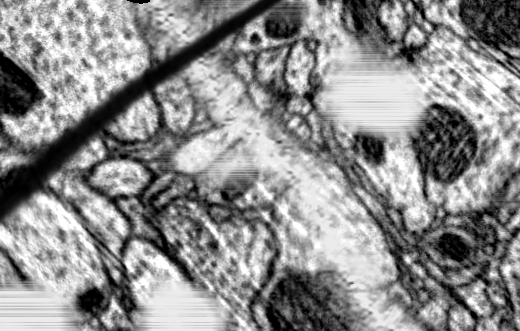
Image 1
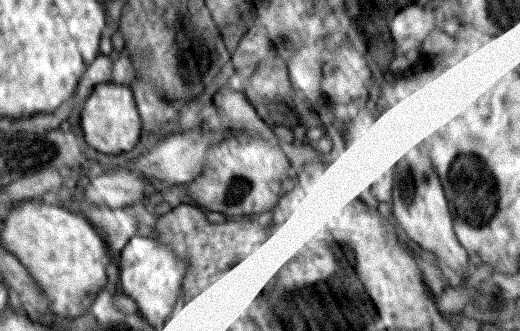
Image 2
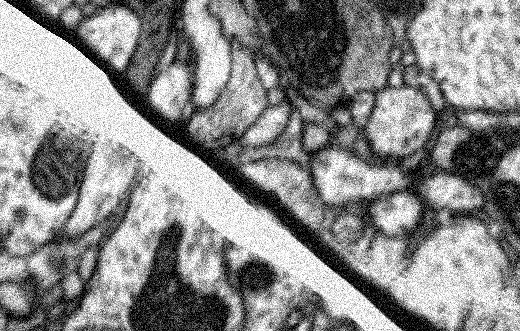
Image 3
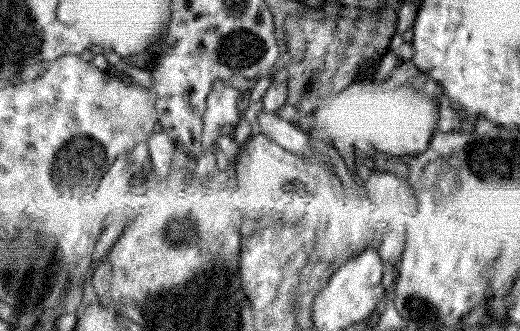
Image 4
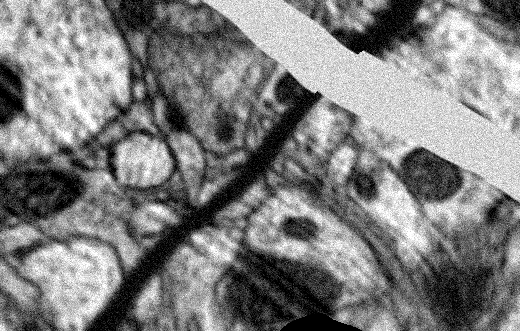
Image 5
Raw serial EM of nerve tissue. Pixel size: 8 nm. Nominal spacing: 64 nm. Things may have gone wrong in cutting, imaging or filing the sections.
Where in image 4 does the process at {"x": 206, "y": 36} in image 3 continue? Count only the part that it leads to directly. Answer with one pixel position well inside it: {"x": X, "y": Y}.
{"x": 220, "y": 107}

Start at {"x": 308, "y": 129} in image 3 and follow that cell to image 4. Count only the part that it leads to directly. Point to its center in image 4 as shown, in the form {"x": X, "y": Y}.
{"x": 285, "y": 112}

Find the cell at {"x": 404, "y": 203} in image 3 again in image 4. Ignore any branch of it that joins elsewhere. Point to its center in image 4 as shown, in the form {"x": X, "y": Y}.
{"x": 384, "y": 192}

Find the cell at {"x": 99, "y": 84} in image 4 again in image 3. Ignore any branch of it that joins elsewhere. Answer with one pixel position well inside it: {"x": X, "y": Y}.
{"x": 26, "y": 149}

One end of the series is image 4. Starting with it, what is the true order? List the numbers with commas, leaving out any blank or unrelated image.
4, 5, 1, 2, 3

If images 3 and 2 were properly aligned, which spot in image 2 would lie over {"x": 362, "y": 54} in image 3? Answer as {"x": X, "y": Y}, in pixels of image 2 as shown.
{"x": 147, "y": 41}

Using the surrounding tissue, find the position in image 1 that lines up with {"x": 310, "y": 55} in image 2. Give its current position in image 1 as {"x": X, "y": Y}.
{"x": 308, "y": 34}

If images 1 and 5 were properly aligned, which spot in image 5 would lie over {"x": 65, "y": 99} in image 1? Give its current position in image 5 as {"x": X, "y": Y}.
{"x": 49, "y": 102}

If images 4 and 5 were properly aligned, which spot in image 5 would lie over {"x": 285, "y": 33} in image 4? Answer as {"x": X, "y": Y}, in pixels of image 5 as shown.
{"x": 263, "y": 71}

